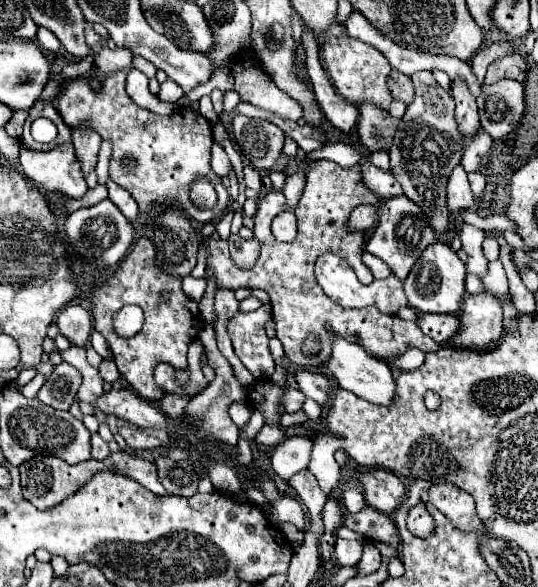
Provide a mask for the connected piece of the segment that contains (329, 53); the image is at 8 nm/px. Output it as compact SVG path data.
M338 25L326 33L326 39L322 45L322 57L324 57L326 71L332 79L332 85L346 101L358 105L358 103L362 103L362 99L370 99L370 103L378 103L378 107L388 111L390 101L392 101L388 85L386 85L388 73L390 73L390 63L376 47L348 37L346 29L342 25Z

